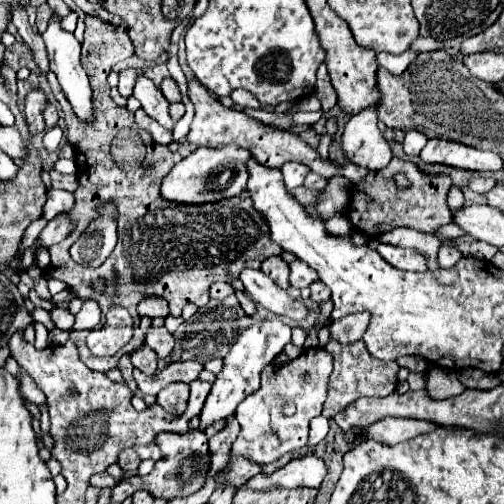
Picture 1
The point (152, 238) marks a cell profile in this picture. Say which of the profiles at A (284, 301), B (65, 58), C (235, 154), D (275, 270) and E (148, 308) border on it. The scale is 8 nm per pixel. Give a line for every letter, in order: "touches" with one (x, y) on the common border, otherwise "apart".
A: touches (246, 268)
B: touches (68, 100)
C: touches (190, 203)
D: touches (266, 258)
E: touches (151, 297)

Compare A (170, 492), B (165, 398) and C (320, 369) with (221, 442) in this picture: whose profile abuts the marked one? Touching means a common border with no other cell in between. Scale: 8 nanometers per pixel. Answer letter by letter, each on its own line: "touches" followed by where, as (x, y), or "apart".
A: touches (209, 456)
B: apart
C: touches (238, 434)

